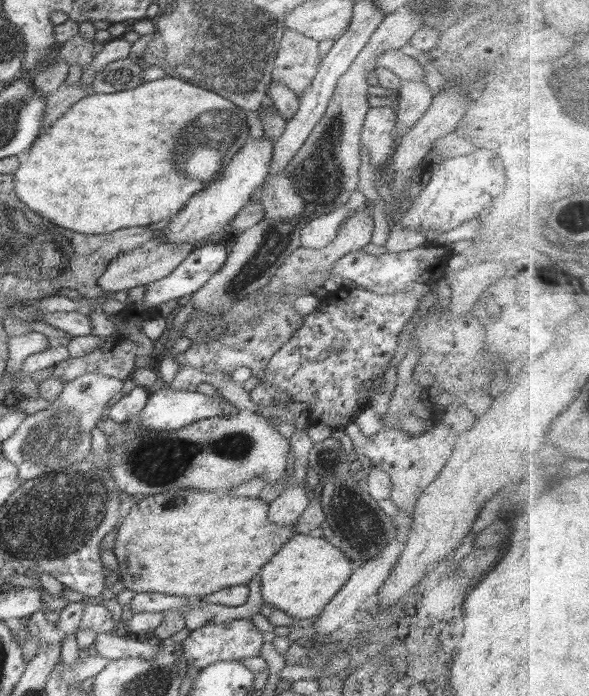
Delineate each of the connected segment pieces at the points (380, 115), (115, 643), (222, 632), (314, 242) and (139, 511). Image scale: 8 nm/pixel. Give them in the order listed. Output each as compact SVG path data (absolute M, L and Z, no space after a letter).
M374 107L366 114L361 132L361 144L370 152L371 165L381 166L393 153L395 112L390 107Z
M109 632L97 633L97 637L92 645L99 656L107 661L127 658L144 657L151 659L157 655L160 645L154 640L144 638L133 638L126 635L118 636Z
M236 619L218 626L208 624L196 630L191 630L190 635L182 641L183 654L187 664L196 666L198 670L206 668L209 664L220 661L239 662L241 658L260 656L260 648L264 644L262 632L248 619Z
M347 203L341 204L330 212L321 214L318 218L308 221L301 227L301 246L316 250L328 246L334 240L341 224L352 215L351 208Z
M167 490L145 495L138 503L129 505L115 532L116 545L113 548L118 560L119 577L125 588L136 593L160 592L198 599L226 587L247 585L296 532L293 532L293 524L272 524L266 512L269 504L259 497L232 498L229 491Z

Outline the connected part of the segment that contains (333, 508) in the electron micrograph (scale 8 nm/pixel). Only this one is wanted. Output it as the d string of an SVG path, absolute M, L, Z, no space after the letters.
M330 436L312 447L309 469L318 474L317 498L324 511L325 521L334 530L336 536L340 536L352 546L352 550L360 548L360 554L364 554L364 562L366 562L368 558L372 560L379 556L386 545L390 545L390 540L397 535L397 530L392 518L378 507L377 500L368 494L367 489L356 476L351 475L349 471L351 459L352 457L342 448L340 441Z

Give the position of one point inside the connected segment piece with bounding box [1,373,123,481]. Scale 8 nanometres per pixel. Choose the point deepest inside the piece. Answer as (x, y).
(54, 438)

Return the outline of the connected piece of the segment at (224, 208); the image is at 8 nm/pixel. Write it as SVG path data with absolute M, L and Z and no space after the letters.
M264 136L256 140L250 139L242 148L239 148L232 160L220 171L216 180L188 199L184 208L171 218L155 240L178 243L199 242L219 230L229 229L232 219L251 201L256 190L269 175L273 144L274 141L265 139Z

